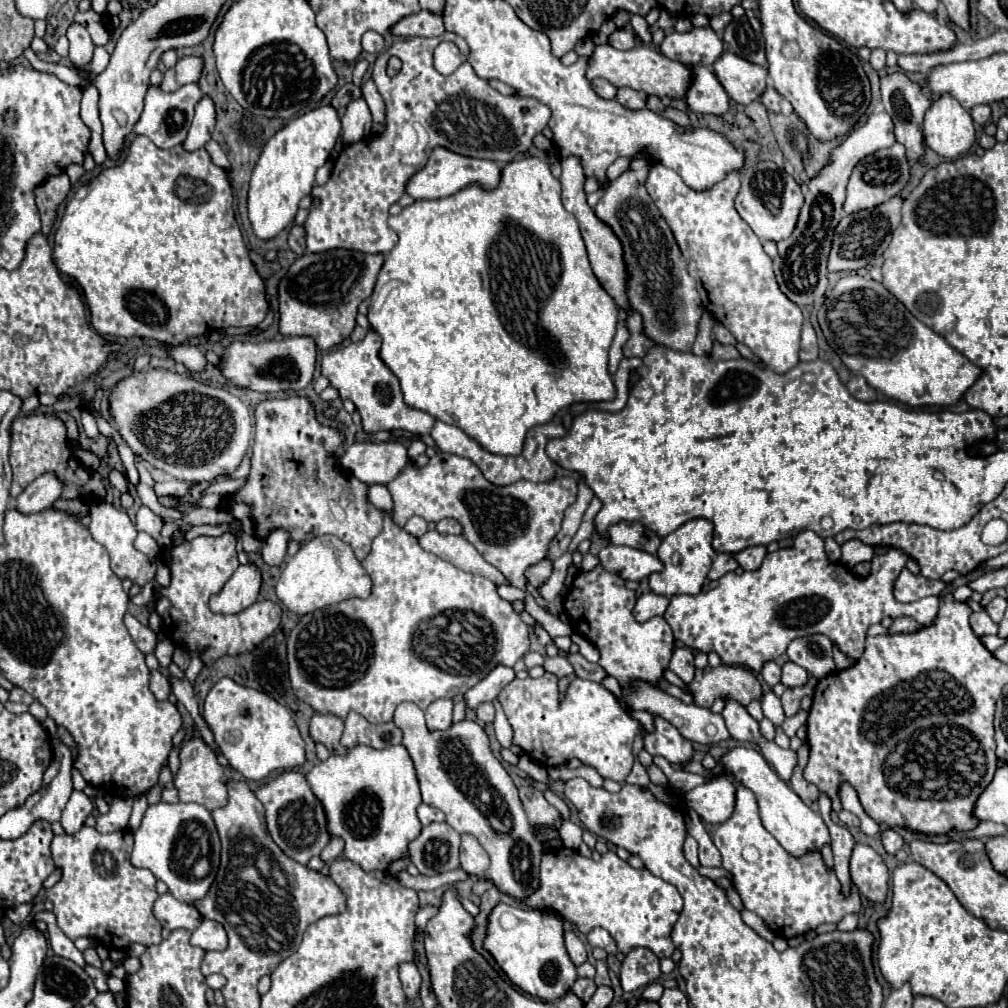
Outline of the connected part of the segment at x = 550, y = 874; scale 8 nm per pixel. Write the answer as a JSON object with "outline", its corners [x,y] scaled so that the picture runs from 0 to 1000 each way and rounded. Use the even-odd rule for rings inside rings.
{"outline":[[[562,840],[542,844],[536,858],[536,884],[520,896],[554,906],[569,916],[579,928],[589,920],[599,920],[619,947],[629,939],[641,939],[657,951],[665,949],[671,941],[665,924],[677,904],[675,886],[669,878],[647,868],[641,860],[625,860],[609,844],[599,846],[597,854],[581,852],[573,844]]]}

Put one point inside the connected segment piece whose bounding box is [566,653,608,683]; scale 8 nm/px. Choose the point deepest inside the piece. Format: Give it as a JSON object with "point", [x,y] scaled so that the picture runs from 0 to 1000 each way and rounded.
{"point":[579,664]}

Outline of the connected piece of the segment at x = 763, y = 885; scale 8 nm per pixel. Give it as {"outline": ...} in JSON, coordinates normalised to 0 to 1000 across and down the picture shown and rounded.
{"outline":[[[732,781],[730,805],[706,828],[708,838],[716,846],[716,860],[726,868],[728,880],[742,904],[758,912],[762,922],[778,932],[808,924],[815,916],[831,916],[841,906],[853,906],[855,894],[851,882],[845,878],[843,888],[835,886],[825,860],[819,860],[815,846],[806,844],[788,850],[758,822],[750,791],[746,785]]]}

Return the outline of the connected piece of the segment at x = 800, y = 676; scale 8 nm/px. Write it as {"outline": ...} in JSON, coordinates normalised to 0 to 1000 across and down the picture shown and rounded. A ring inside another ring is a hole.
{"outline":[[[782,656],[776,660],[776,678],[780,682],[792,682],[792,680],[798,680],[802,674],[802,668],[800,664],[796,664],[794,660]]]}

